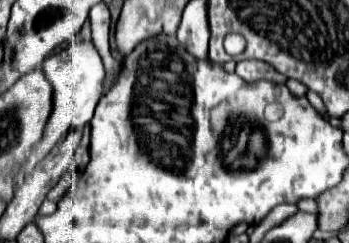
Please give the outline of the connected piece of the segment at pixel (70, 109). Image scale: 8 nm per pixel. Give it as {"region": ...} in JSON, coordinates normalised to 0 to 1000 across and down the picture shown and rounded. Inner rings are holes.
{"region":[[[232,169],[232,177],[198,185],[175,218],[152,218],[140,235],[129,235],[129,251],[117,259],[112,284],[123,292],[123,309],[135,317],[135,333],[152,358],[152,457],[146,457],[146,481],[135,498],[117,580],[89,613],[83,646],[66,671],[66,720],[95,704],[106,687],[106,671],[117,654],[129,654],[192,564],[198,539],[238,531],[261,498],[272,440],[295,391],[301,284],[295,284],[295,251],[261,169]]]}

